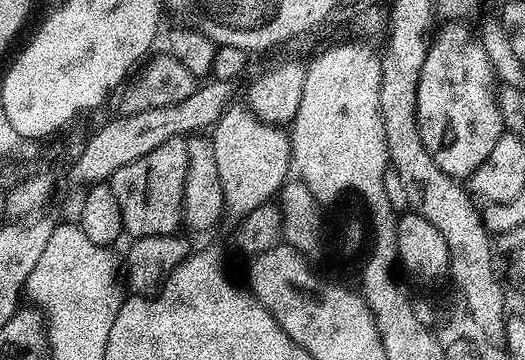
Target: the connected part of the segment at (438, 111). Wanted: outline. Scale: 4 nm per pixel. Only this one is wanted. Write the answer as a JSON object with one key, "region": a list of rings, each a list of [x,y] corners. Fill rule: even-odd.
{"region":[[[449,20],[441,35],[428,43],[417,85],[417,123],[431,160],[452,178],[465,180],[491,154],[491,148],[495,148],[506,128],[495,93],[499,81],[487,52],[461,25],[465,24]]]}

